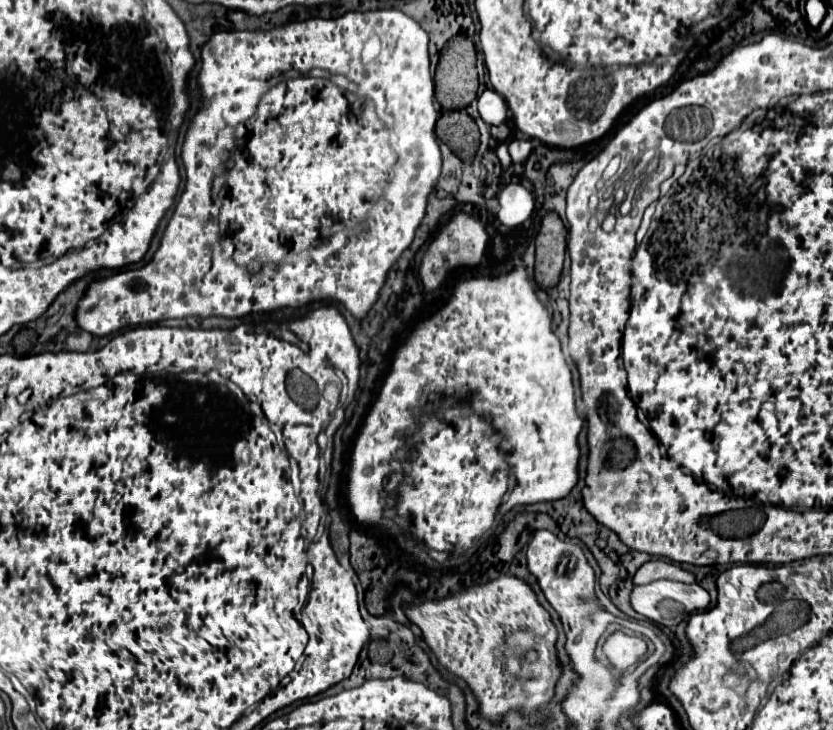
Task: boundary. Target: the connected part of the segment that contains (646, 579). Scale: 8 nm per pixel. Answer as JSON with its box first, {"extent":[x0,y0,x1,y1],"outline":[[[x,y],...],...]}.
{"extent":[633,561,695,585],"outline":[[[649,561],[645,563],[633,577],[633,583],[635,585],[645,585],[645,583],[651,583],[651,581],[657,581],[657,579],[671,579],[671,581],[681,581],[681,583],[693,583],[695,581],[695,575],[691,571],[685,571],[681,569],[679,565],[673,565],[669,561]]]}

